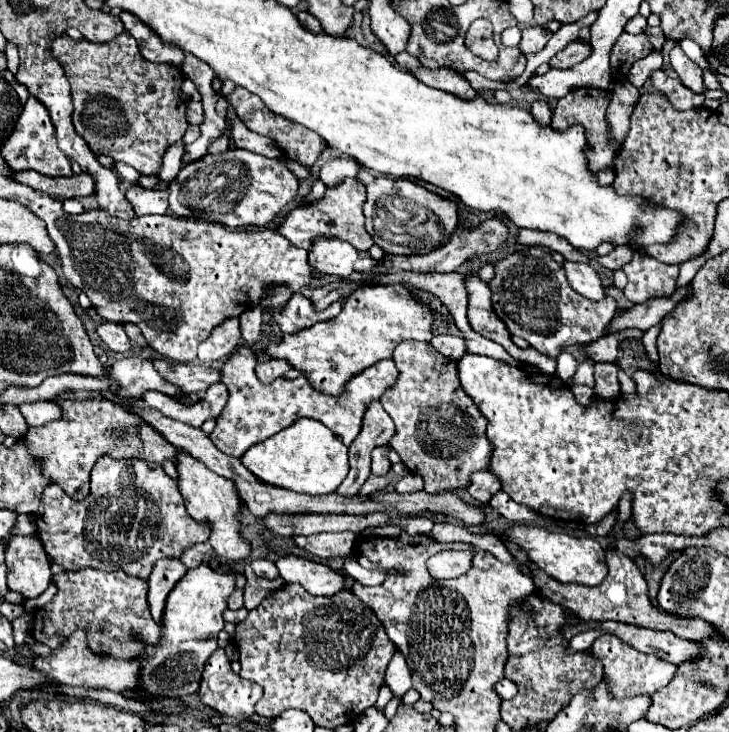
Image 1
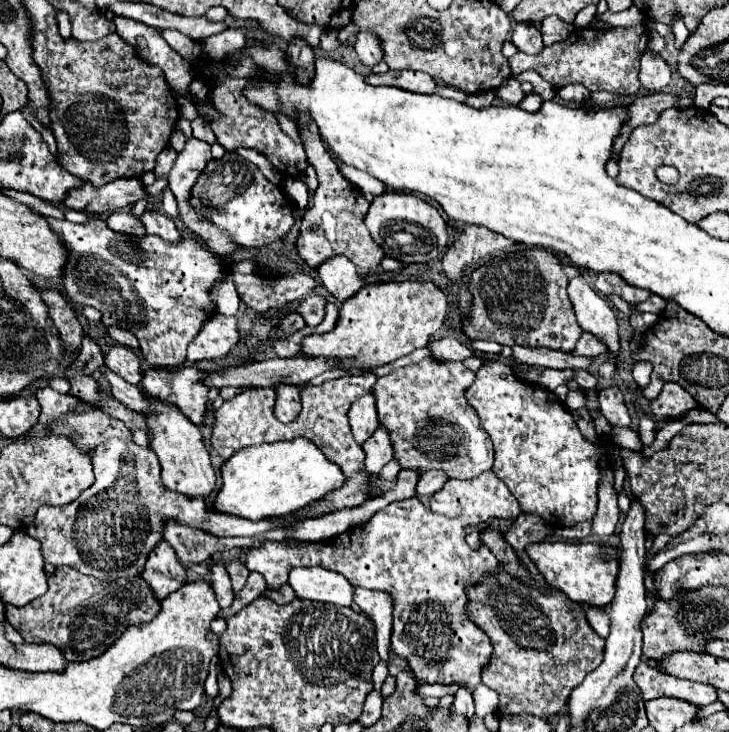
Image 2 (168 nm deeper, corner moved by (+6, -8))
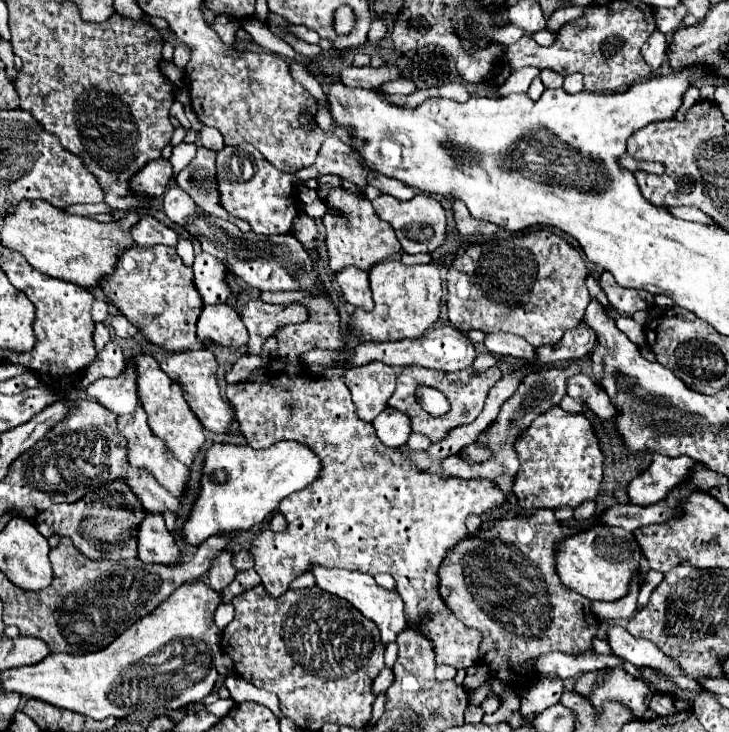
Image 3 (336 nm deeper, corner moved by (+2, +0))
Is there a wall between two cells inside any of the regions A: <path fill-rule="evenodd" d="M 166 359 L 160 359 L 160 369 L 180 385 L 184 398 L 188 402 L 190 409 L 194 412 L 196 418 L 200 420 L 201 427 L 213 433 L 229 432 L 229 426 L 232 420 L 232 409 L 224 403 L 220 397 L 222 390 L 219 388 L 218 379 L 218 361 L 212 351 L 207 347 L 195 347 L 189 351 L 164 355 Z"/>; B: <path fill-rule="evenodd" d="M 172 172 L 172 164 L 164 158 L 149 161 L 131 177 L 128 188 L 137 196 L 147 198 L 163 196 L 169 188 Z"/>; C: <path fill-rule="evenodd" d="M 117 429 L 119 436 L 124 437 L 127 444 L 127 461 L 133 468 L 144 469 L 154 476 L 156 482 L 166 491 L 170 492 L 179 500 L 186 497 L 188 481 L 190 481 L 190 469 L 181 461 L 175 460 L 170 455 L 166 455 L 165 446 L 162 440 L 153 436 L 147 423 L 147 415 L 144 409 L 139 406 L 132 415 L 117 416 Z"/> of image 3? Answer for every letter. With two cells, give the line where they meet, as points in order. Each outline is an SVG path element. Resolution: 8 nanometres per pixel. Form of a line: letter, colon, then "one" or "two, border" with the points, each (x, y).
A: one
B: one
C: one

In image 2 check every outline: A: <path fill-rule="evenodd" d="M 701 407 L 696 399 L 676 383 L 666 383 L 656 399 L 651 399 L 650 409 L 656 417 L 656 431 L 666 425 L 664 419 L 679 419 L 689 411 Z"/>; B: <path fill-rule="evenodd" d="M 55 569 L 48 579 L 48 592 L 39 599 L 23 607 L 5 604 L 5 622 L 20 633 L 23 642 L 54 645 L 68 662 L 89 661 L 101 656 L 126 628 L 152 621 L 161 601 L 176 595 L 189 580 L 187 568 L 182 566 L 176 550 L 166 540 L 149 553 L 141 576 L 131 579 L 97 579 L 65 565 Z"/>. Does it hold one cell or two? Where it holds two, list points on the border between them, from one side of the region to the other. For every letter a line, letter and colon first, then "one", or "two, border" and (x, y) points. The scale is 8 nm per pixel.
A: one
B: two, border (141, 576), (151, 588), (154, 596), (160, 601)

